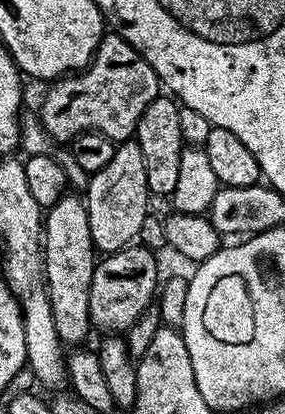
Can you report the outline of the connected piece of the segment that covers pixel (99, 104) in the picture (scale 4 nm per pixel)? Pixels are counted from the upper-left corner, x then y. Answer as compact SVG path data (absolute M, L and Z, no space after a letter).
M113 32L105 33L96 47L91 63L85 69L53 80L47 88L48 93L40 104L38 119L56 142L71 142L83 132L101 132L106 138L117 142L131 141L138 126L138 118L142 118L142 110L146 110L146 106L150 106L150 102L154 102L154 98L162 92L160 79L153 67L140 58L138 52L125 39Z

